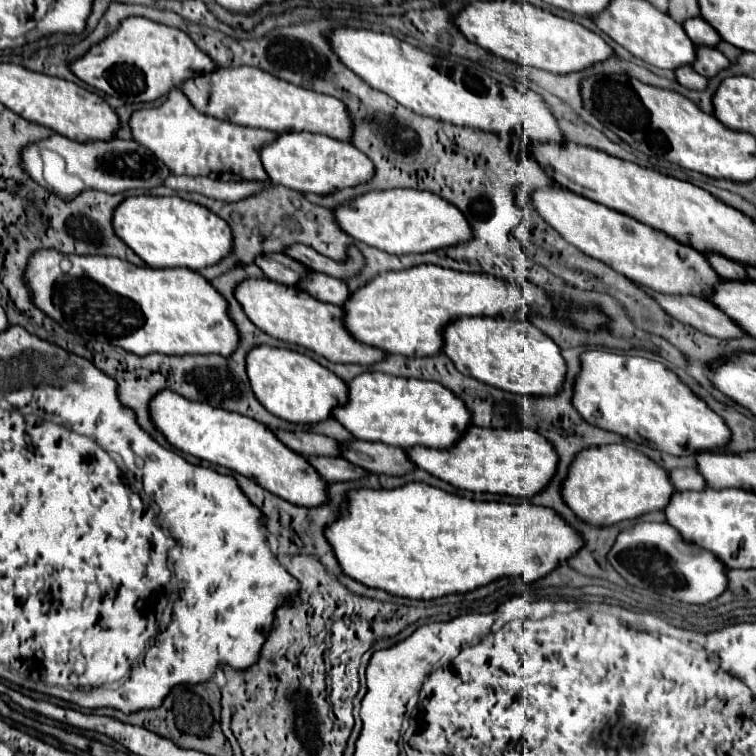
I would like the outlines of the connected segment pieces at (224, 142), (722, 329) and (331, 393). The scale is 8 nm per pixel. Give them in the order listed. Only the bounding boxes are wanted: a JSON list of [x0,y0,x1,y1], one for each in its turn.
[[131,91,279,181],[649,291,745,339],[247,347,349,423]]

